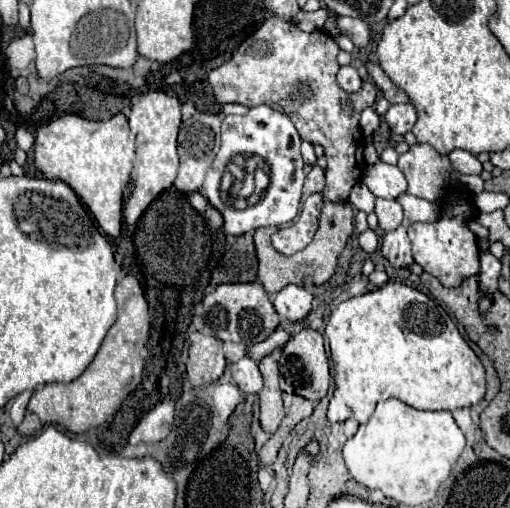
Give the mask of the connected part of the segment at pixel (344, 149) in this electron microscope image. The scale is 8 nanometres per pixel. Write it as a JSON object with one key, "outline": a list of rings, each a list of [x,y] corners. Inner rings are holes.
{"outline":[[[277,16],[267,18],[261,28],[243,40],[235,56],[209,72],[209,84],[217,102],[237,102],[243,106],[267,104],[275,106],[291,116],[303,140],[321,144],[327,158],[327,184],[319,194],[313,194],[303,202],[299,218],[289,228],[279,228],[271,242],[281,254],[295,254],[303,250],[315,236],[319,226],[319,212],[325,202],[345,204],[351,188],[361,180],[365,166],[363,160],[363,134],[359,130],[359,116],[367,106],[377,100],[377,88],[365,82],[357,92],[349,94],[335,82],[337,72],[337,42],[323,30],[311,34],[297,28],[293,22],[285,22]]]}

